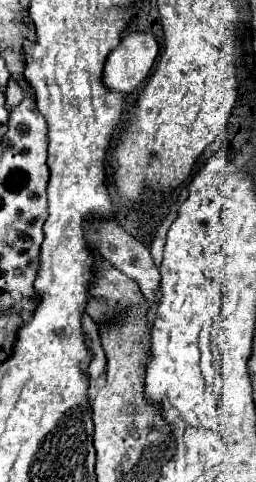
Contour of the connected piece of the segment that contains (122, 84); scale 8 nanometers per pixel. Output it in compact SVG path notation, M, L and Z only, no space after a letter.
M130 33L108 55L102 81L116 93L136 91L148 77L158 57L158 43L150 33Z

